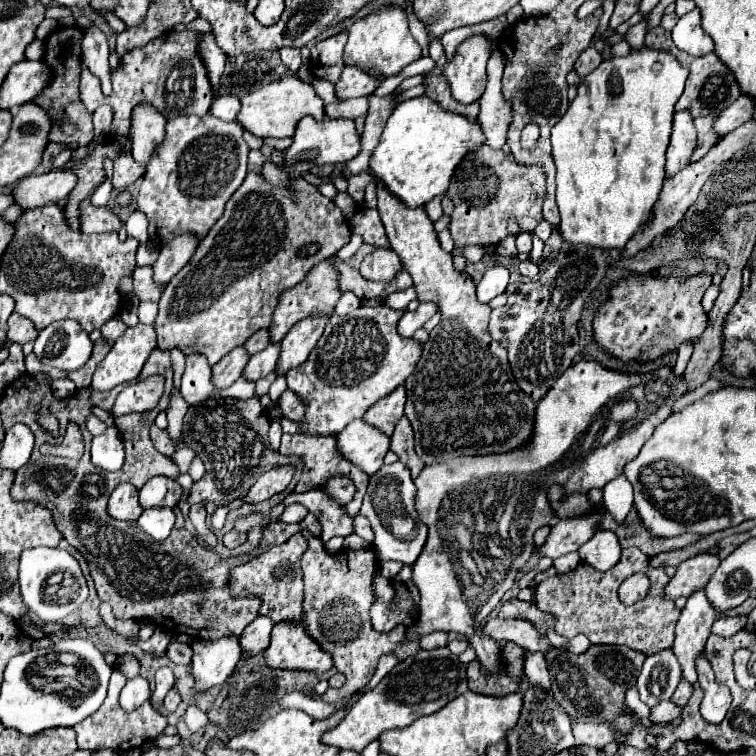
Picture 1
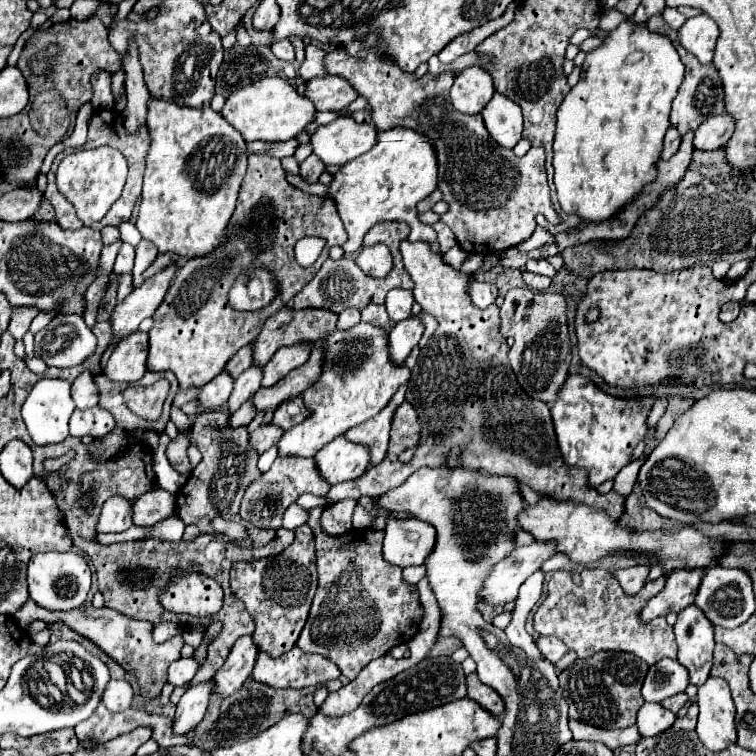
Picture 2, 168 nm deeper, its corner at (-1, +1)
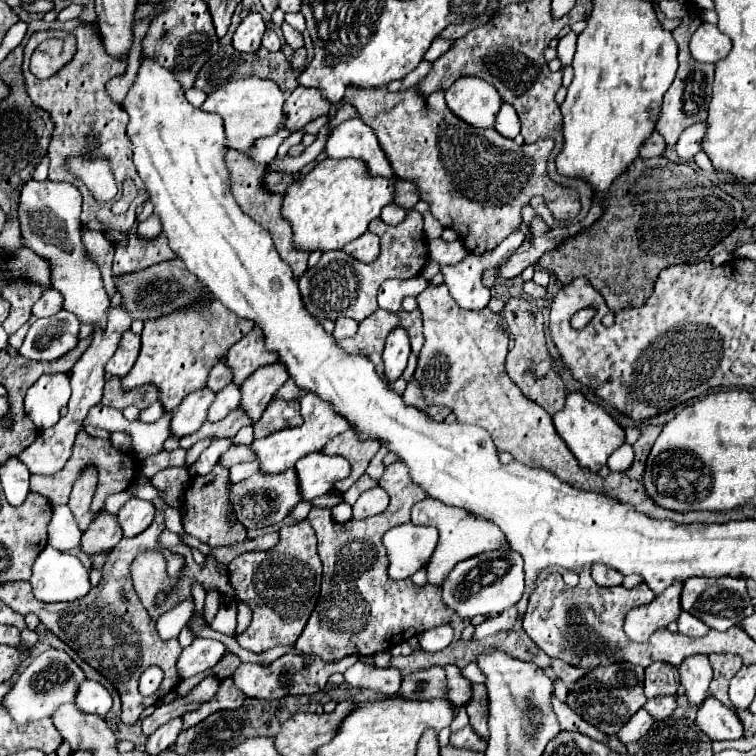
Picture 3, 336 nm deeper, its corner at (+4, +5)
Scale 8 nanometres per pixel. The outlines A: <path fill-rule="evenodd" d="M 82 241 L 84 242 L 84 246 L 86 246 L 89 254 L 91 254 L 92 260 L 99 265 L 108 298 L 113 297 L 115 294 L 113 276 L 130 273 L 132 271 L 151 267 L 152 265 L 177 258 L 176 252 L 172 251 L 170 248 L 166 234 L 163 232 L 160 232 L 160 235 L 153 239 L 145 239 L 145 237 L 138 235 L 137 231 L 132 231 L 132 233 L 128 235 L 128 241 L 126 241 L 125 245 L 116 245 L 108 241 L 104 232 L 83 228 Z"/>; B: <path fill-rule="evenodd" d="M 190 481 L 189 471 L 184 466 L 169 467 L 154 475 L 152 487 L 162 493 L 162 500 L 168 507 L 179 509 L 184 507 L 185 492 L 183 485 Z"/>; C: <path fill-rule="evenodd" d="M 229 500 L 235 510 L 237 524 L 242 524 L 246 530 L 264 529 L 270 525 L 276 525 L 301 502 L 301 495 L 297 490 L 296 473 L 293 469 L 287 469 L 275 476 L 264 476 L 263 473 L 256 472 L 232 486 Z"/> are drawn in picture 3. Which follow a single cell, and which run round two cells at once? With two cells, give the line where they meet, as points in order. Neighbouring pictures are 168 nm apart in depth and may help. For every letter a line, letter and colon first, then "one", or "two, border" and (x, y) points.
A: two, border (115, 244), (111, 266), (113, 275)
B: one
C: one

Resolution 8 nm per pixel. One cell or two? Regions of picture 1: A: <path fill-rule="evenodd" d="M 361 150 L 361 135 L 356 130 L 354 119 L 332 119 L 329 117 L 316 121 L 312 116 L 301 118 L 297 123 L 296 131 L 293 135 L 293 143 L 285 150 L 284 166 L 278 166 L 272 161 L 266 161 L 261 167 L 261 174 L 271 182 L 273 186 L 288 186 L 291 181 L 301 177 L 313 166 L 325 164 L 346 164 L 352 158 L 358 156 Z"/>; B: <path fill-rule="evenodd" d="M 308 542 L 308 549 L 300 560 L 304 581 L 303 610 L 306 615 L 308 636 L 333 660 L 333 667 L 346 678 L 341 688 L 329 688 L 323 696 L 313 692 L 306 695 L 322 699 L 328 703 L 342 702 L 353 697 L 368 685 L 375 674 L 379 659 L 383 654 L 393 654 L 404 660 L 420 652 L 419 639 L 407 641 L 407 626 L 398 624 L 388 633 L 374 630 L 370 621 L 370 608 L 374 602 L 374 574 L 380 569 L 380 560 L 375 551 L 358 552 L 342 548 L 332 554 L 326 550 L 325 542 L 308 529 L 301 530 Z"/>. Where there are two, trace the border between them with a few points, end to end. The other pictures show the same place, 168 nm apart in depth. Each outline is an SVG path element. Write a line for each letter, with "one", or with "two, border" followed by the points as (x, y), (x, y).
A: one
B: one

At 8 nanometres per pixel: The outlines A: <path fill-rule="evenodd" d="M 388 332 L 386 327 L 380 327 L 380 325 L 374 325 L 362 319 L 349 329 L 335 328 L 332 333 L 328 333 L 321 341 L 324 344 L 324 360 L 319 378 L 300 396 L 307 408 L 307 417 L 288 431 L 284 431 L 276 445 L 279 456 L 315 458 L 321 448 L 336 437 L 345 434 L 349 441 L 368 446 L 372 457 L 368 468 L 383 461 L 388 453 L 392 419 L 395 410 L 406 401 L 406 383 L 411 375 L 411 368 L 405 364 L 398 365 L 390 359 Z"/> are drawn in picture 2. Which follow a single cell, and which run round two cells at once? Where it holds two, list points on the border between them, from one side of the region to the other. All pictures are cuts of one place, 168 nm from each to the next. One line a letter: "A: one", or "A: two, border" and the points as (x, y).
A: two, border (405, 384), (403, 383), (373, 416), (362, 420), (344, 433)

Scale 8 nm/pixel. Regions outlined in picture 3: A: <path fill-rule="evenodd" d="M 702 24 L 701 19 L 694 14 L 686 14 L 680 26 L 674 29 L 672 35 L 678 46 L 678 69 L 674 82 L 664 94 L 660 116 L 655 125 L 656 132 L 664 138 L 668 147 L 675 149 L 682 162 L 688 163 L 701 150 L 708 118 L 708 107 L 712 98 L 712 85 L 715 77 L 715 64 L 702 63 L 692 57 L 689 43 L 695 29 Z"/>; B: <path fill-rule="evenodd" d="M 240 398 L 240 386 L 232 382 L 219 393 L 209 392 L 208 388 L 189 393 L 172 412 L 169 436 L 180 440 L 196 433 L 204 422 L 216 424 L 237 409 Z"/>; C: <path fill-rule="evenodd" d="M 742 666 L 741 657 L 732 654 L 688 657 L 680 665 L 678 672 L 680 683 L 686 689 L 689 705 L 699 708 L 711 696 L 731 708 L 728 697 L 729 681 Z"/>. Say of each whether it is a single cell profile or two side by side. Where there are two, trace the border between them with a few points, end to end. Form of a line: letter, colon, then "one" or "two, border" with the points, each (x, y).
A: two, border (704, 122), (701, 121), (688, 126), (679, 135), (673, 145), (674, 147)
B: two, border (215, 394), (207, 408), (206, 421)
C: two, border (708, 656), (707, 659), (712, 669), (711, 681), (708, 686), (709, 695)

